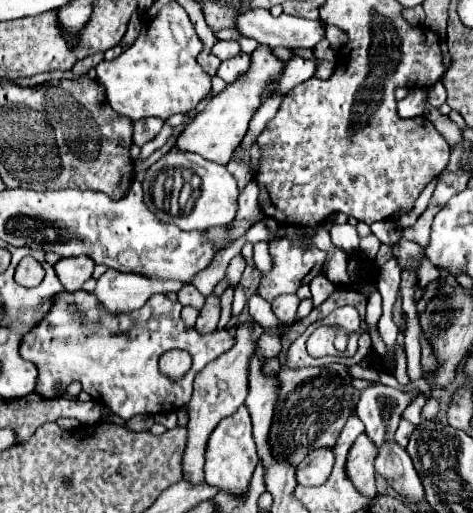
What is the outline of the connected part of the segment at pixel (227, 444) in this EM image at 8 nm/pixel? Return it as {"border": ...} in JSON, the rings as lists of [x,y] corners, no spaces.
{"border":[[[241,405],[233,415],[221,419],[217,429],[211,433],[209,443],[207,443],[207,453],[205,453],[205,481],[219,491],[225,491],[233,497],[245,495],[249,491],[251,475],[259,463],[257,451],[255,451],[255,441],[251,435],[251,417],[245,405]]]}

